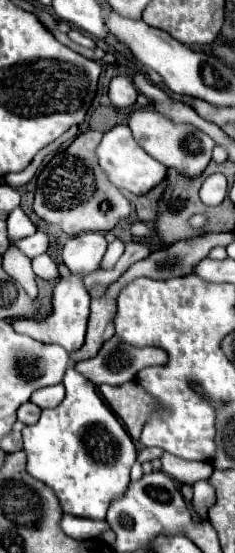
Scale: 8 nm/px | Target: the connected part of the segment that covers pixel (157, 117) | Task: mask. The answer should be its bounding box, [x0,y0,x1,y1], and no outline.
[129,109,215,177]

